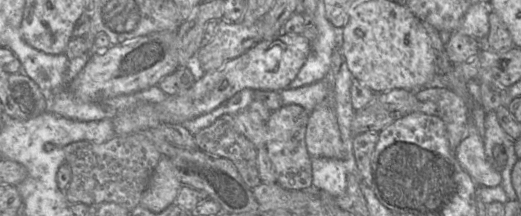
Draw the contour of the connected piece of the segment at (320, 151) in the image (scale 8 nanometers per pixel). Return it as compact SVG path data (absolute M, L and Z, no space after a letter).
M331 65L323 78L327 95L322 103L309 114L305 142L312 158L325 157L344 159L346 156L334 109L334 86L336 75Z

